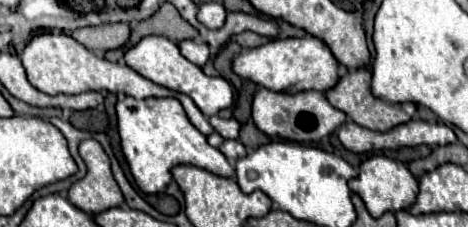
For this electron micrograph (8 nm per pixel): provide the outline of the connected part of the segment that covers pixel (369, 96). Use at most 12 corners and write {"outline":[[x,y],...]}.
{"outline":[[353,69],[325,97],[361,127],[407,123],[413,103],[387,103],[369,89],[371,73]]}

